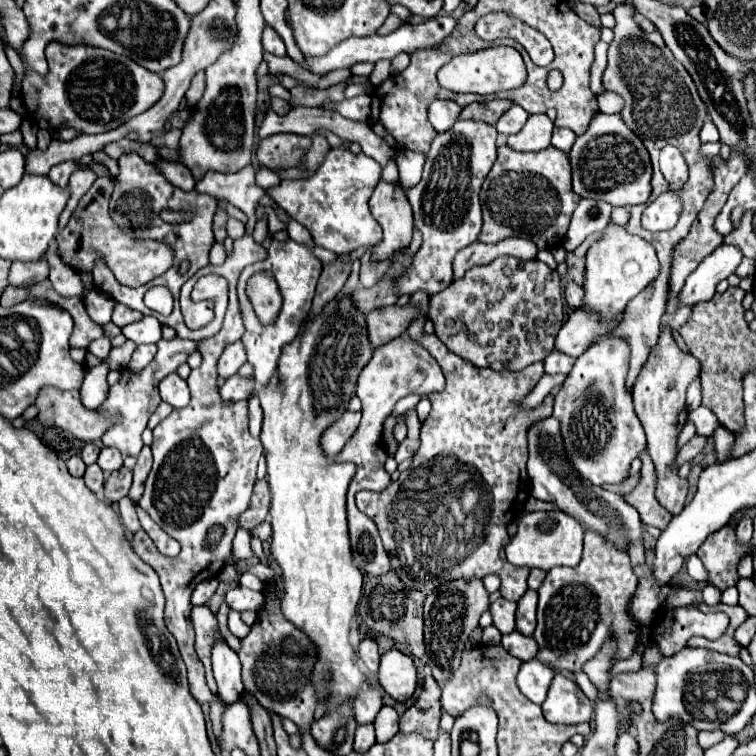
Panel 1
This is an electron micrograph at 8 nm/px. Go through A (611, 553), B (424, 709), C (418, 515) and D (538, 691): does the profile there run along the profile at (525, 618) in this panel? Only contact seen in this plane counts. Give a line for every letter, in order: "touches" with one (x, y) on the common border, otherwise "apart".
A: touches (536, 612)
B: apart
C: touches (522, 595)
D: apart

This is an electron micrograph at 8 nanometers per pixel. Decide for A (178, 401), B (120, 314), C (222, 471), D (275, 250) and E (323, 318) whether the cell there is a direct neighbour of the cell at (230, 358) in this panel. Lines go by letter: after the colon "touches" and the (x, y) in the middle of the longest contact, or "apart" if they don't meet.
A: apart
B: apart
C: touches (221, 354)
D: touches (244, 349)
E: apart

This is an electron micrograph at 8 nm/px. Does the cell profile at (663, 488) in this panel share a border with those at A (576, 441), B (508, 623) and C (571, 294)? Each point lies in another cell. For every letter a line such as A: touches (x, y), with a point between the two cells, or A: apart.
A: touches (639, 419)
B: apart
C: apart

